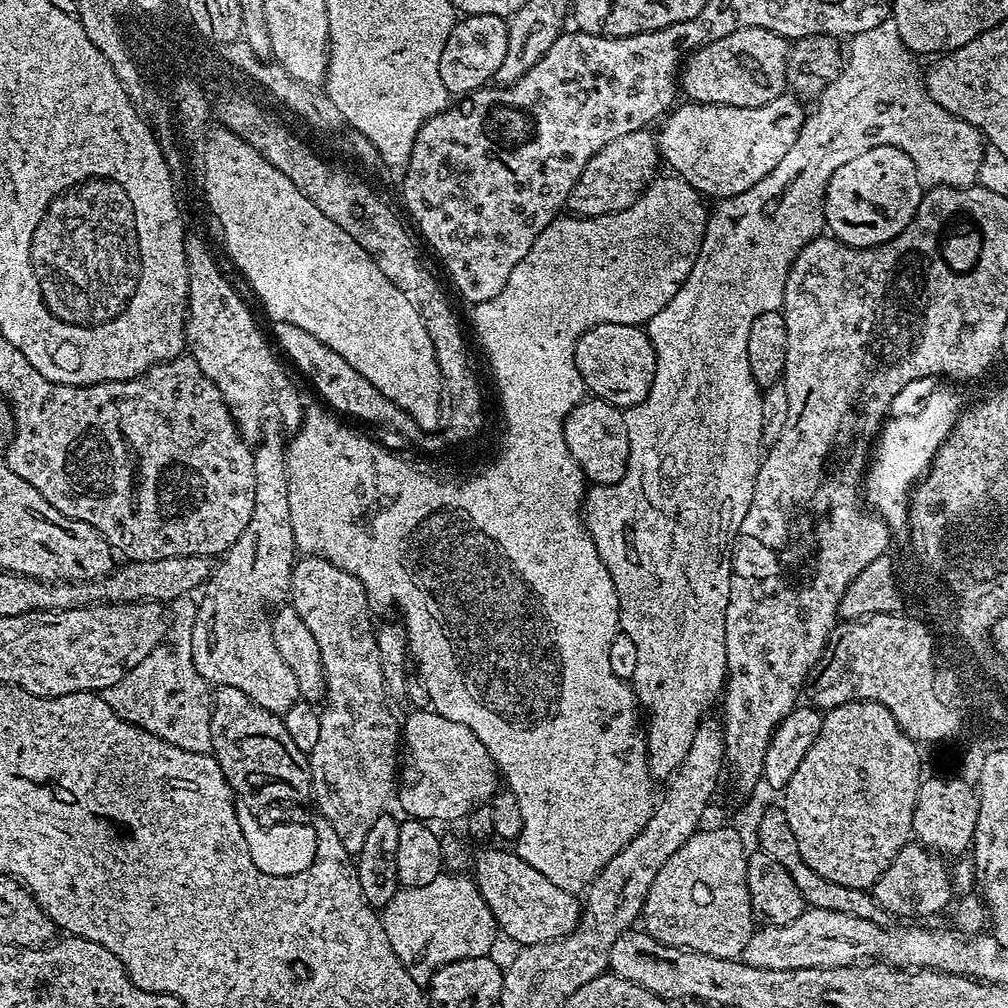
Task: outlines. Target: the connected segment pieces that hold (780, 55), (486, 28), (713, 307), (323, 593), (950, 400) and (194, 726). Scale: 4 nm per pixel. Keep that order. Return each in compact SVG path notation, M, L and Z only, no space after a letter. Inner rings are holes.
M739 28L718 42L710 42L691 53L682 65L679 87L689 101L722 106L766 106L774 98L785 95L788 88L786 62L790 44L784 37L765 28Z
M474 14L457 19L450 30L450 38L446 38L446 46L442 46L442 58L438 62L442 86L456 98L485 87L495 77L498 66L502 66L502 58L506 58L507 37L508 21L503 16Z
M890 18L884 20L874 30L860 32L851 37L846 48L847 60L836 80L832 80L826 86L826 90L818 97L816 109L807 113L802 130L798 134L798 142L790 146L786 158L762 178L750 190L746 190L737 196L731 196L728 200L721 200L711 209L708 217L708 229L704 232L702 246L686 282L650 318L646 325L646 331L650 342L654 346L656 355L656 369L654 370L654 382L650 386L650 394L638 406L627 409L624 412L626 422L626 434L630 438L630 458L626 466L626 474L618 482L613 484L597 484L587 489L582 505L582 519L585 528L592 533L592 540L596 544L598 554L602 562L608 568L612 584L616 587L616 600L620 604L619 627L634 642L638 649L638 667L630 681L638 701L639 707L646 713L646 743L648 746L648 770L656 778L667 778L675 772L676 767L686 758L686 752L690 750L690 742L694 742L694 734L698 730L701 720L705 719L708 703L721 695L724 686L724 677L728 675L726 670L726 602L730 598L730 578L732 577L732 545L738 526L742 518L746 518L750 502L754 498L754 482L758 478L760 461L762 459L762 389L754 382L750 374L750 358L746 358L746 342L750 338L750 325L758 314L767 312L779 312L784 307L784 291L786 290L786 278L792 269L792 263L796 261L796 255L817 236L825 231L824 222L824 195L826 186L838 170L850 158L858 158L858 154L866 154L866 150L874 150L874 146L894 146L902 150L914 162L918 170L918 178L925 186L939 186L945 184L951 188L970 188L978 181L978 166L982 166L982 158L986 141L983 134L970 122L966 122L961 116L950 114L942 110L928 96L927 88L923 87L918 77L920 68L916 65L917 57L900 40L896 24Z
M309 555L297 559L292 571L290 606L298 610L298 618L306 622L310 634L314 634L318 642L318 650L322 650L322 670L326 682L326 699L320 712L322 727L318 733L318 743L308 756L312 800L316 804L315 811L331 823L348 855L356 856L366 842L367 831L379 816L385 815L384 803L391 796L393 799L394 785L398 780L398 745L402 740L398 716L396 720L395 714L388 709L390 697L384 689L373 613L366 590L358 578L334 566L329 560Z
M945 384L932 389L918 412L891 415L877 432L862 481L862 496L888 525L893 543L908 546L912 542L912 506L916 492L936 468L937 458L947 448L949 434L967 409L970 399L965 387Z
M192 598L171 601L170 623L163 643L150 650L150 654L146 654L146 658L142 658L142 662L138 662L138 666L134 666L134 670L126 673L117 684L105 688L102 695L106 703L118 713L120 719L144 728L150 734L154 734L154 738L162 738L162 742L170 742L170 746L178 746L182 750L211 753L210 718L214 692L208 681L202 678L202 674L198 674L194 666L192 631L196 605L197 601Z

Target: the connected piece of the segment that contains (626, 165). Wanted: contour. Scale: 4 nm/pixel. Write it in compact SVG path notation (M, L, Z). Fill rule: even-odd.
M641 130L622 134L622 138L614 138L614 142L602 146L602 150L586 162L586 170L582 170L578 182L574 182L574 190L568 195L567 211L581 217L604 216L607 212L626 210L652 183L657 175L656 167L661 167L661 164L653 133Z

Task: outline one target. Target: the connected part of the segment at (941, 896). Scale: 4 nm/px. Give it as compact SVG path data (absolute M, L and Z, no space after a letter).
M909 842L898 850L894 862L880 875L870 891L873 900L885 913L904 922L924 922L927 916L936 916L952 900L952 880L948 868L937 853L927 849L919 842Z

